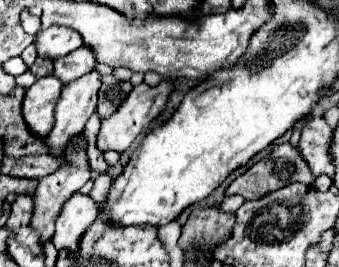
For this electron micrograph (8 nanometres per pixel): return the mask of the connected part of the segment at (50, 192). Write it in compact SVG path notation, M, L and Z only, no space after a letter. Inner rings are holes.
M76 144L76 150L66 150L66 152L64 152L64 162L62 162L62 166L60 166L54 174L44 176L44 178L38 180L38 188L36 188L36 194L34 194L32 226L42 232L42 242L48 240L48 238L52 238L52 234L54 234L54 224L56 224L56 218L60 216L60 210L62 210L64 202L66 202L74 192L78 192L90 178L92 178L92 170L90 170L90 164L88 164L86 144Z

